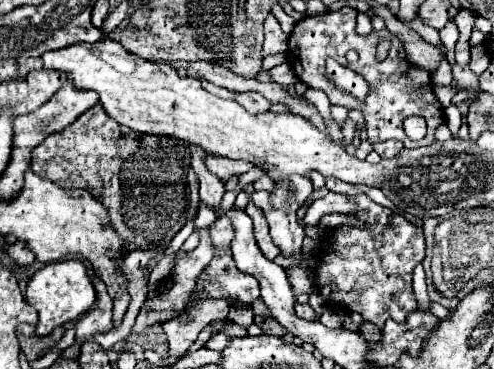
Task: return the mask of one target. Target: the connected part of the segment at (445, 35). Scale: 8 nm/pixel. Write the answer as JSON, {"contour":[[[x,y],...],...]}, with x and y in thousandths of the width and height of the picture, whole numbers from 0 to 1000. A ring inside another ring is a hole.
{"contour":[[[911,54],[891,84],[891,106],[903,127],[907,165],[921,171],[921,125],[929,103],[929,84],[917,54]]]}

